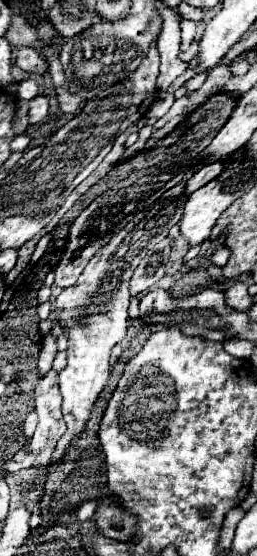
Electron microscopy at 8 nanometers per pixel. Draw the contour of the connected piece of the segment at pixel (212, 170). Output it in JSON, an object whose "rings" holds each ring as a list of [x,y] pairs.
{"rings":[[[213,162],[213,164],[205,164],[201,166],[189,180],[187,180],[187,186],[185,186],[185,196],[193,194],[195,190],[199,190],[201,186],[205,186],[207,182],[211,182],[213,178],[217,178],[223,170],[223,162]]]}

